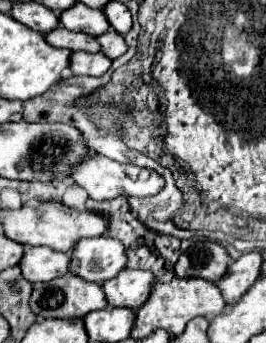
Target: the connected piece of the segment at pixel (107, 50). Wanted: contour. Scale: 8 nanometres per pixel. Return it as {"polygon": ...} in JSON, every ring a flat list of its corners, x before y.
{"polygon":[[108,30,106,34,98,36,98,44,102,46,102,54,108,56,108,58,118,58,120,54,126,52,126,42,124,42,124,36,122,34,116,34,114,30]]}

